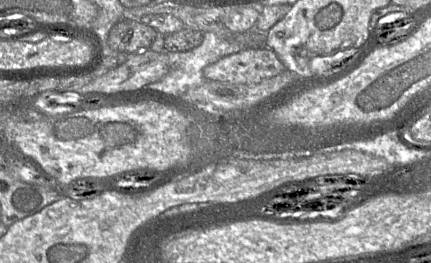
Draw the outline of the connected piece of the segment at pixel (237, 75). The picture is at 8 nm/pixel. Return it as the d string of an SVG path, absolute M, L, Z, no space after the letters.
M264 46L244 48L227 55L206 66L203 74L206 80L248 85L260 83L284 70L285 66L277 54Z

